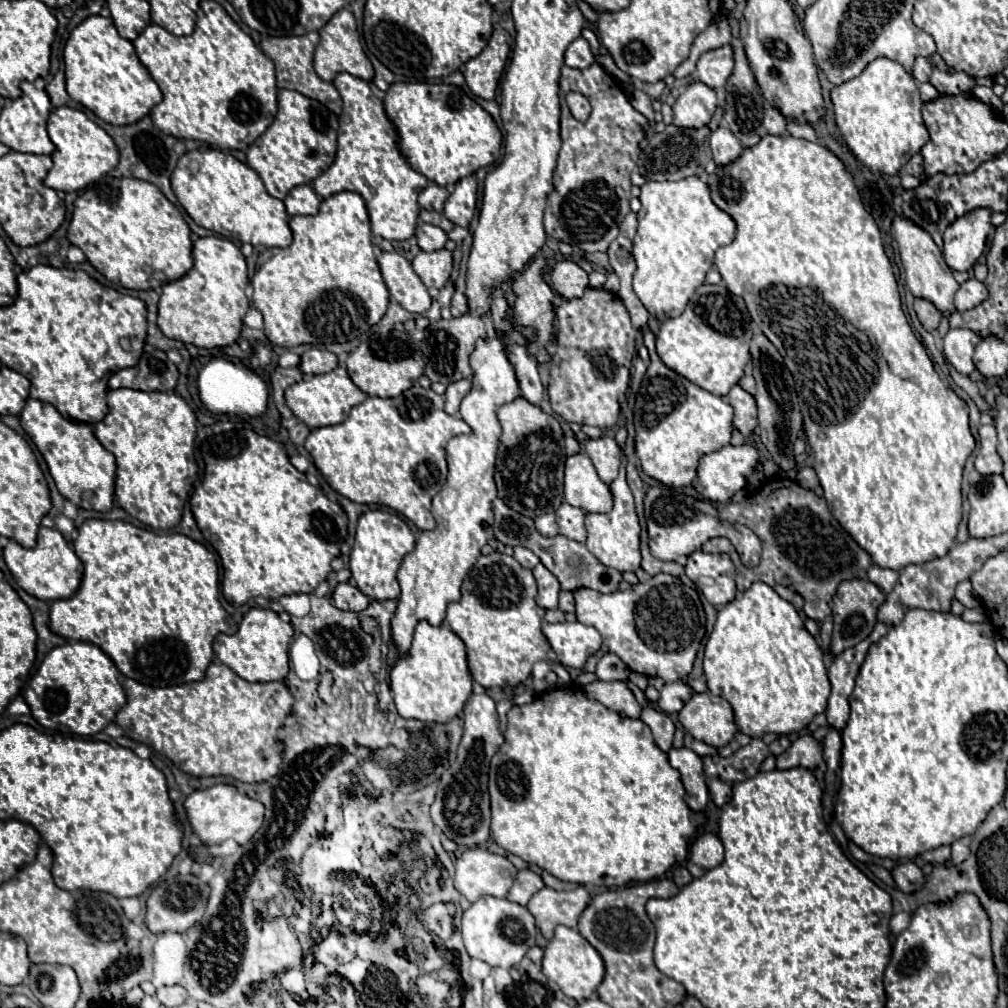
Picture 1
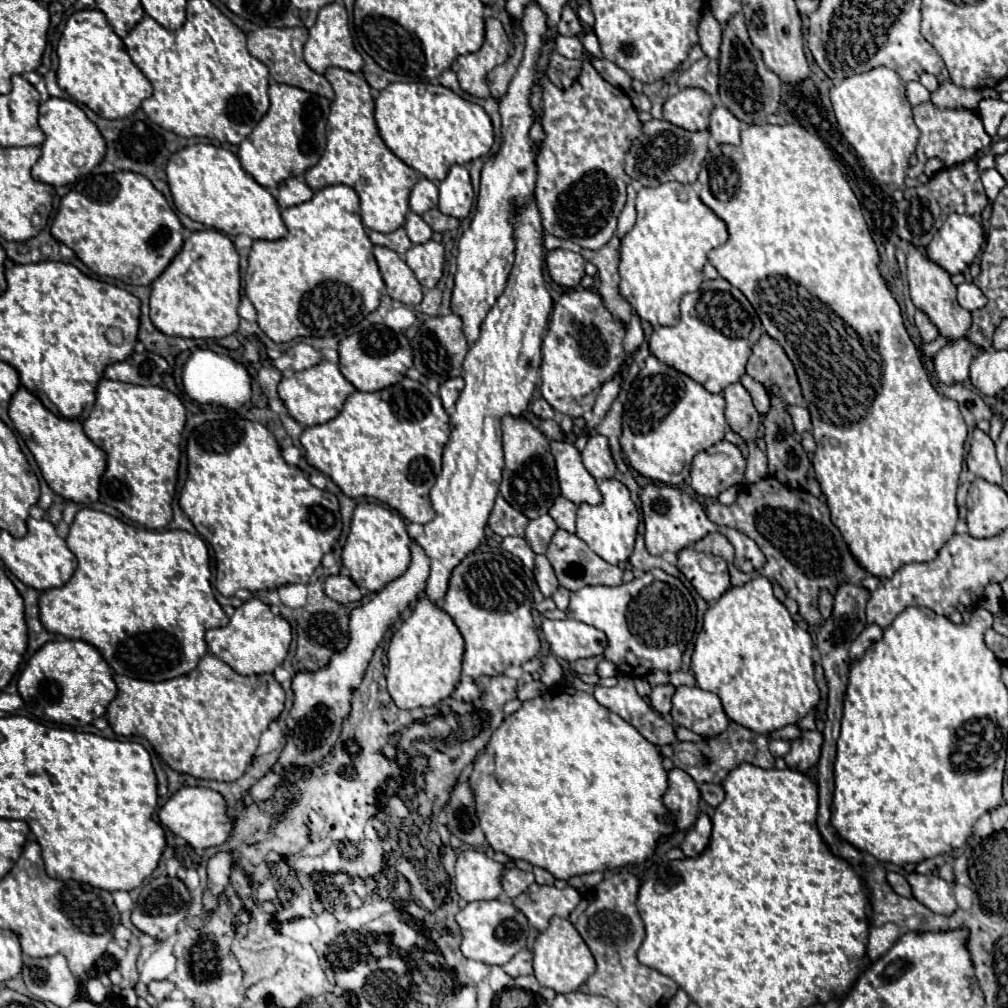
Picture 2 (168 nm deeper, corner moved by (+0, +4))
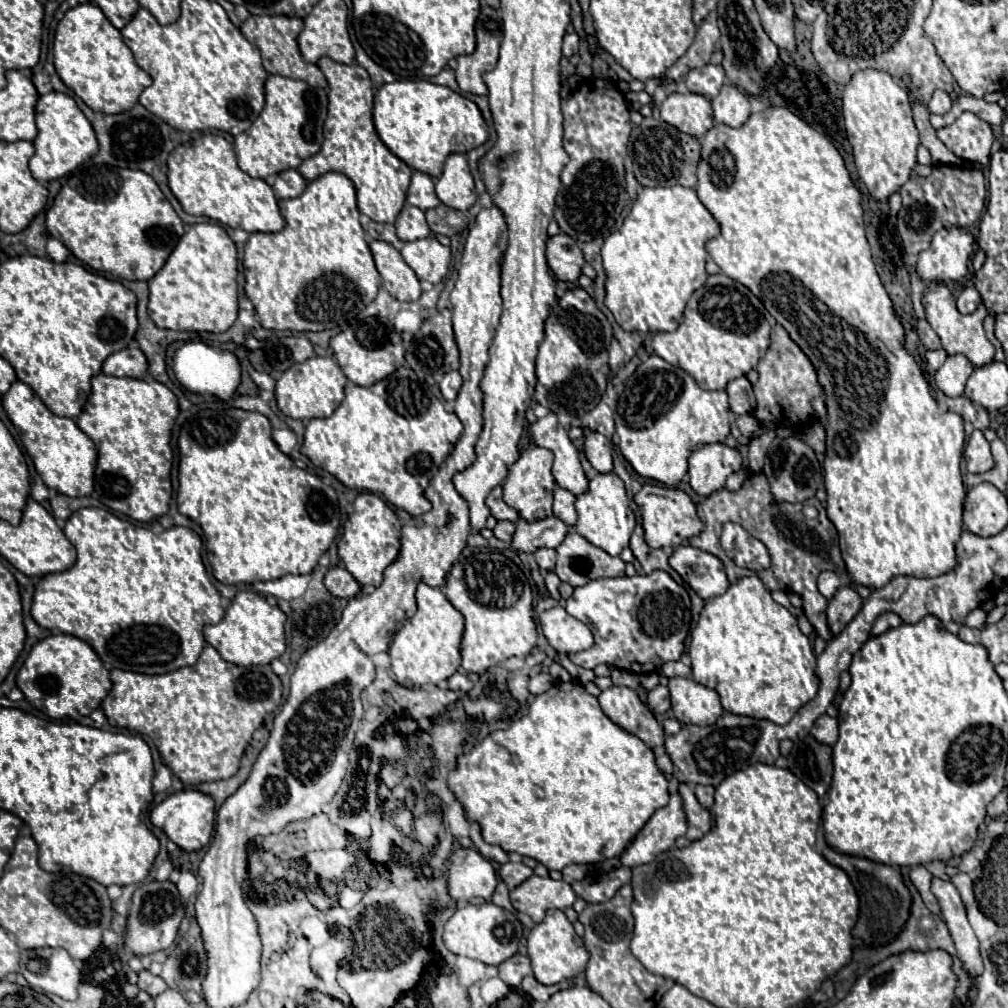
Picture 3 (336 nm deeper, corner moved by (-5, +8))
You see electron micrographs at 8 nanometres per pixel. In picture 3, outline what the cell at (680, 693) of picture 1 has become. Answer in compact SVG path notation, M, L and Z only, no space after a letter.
M657 685L653 691L647 695L647 705L653 713L667 713L671 709L671 699L669 699L669 689L663 685Z

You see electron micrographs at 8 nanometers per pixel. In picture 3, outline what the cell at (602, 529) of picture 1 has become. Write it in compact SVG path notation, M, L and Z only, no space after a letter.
M599 473L589 481L589 491L579 495L575 501L577 509L577 525L575 531L583 535L595 547L601 547L609 555L619 555L629 547L629 539L635 531L635 513L629 507L629 497L623 481L615 473Z

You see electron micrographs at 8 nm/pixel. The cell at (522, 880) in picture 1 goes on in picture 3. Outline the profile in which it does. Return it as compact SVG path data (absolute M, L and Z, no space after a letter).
M505 863L501 865L501 879L505 881L505 885L509 887L509 891L513 891L517 885L521 885L525 879L529 879L533 875L533 869L529 869L525 863Z

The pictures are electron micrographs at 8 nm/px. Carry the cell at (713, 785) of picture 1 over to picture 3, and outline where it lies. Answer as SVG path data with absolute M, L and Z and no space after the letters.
M697 785L695 795L697 795L697 799L699 799L699 803L701 803L703 807L707 807L707 809L713 807L713 795L715 795L715 789L713 789L711 785Z

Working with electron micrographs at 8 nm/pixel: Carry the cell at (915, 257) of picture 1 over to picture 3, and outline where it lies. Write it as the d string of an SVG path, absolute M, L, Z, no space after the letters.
M931 281L925 291L923 291L923 305L925 305L925 315L927 315L927 321L929 325L935 329L935 333L941 337L941 343L943 343L943 349L949 353L949 355L955 355L955 353L963 353L969 357L969 361L979 367L979 365L985 365L985 363L991 363L993 361L993 355L995 355L995 347L989 343L989 339L985 337L985 331L983 331L983 315L977 315L981 311L975 311L975 313L969 313L969 315L963 315L957 305L955 305L955 297L953 293L949 291L949 287L945 283L939 283L939 281Z

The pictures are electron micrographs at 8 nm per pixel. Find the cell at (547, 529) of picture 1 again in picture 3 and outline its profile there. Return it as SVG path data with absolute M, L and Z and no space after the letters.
M553 515L537 521L519 519L513 537L513 549L535 553L541 547L557 547L563 541L567 529L569 527L559 517Z

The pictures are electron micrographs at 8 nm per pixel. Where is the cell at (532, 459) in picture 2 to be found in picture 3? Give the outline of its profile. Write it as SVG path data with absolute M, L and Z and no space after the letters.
M529 445L529 449L521 449L519 459L513 465L509 465L507 479L503 481L503 499L507 501L507 505L517 509L519 517L535 521L553 515L551 505L553 505L553 489L557 487L557 483L551 475L551 463L553 463L553 453L549 449Z

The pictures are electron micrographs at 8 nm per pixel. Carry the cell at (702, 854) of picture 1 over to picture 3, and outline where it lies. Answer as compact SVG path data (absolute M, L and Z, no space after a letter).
M681 783L679 793L683 797L683 807L685 807L687 823L689 823L689 829L687 829L685 837L689 841L697 841L711 829L711 813L709 813L709 809L705 809L697 801L695 791L693 791L693 787L689 783Z

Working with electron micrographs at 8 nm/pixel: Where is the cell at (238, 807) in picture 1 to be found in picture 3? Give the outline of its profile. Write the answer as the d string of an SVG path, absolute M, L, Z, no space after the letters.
M189 789L189 791L177 791L169 795L163 803L153 807L151 811L151 823L155 827L161 827L167 837L177 843L183 851L199 851L205 847L213 837L213 815L215 815L215 801L211 795Z

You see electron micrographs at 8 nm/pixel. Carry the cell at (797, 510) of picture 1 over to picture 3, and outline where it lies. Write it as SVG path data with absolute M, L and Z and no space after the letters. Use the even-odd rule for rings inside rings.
M753 473L745 479L745 483L739 491L729 493L727 489L721 489L719 493L709 495L703 503L697 505L697 513L699 513L701 521L705 523L705 529L697 537L691 537L689 543L697 549L703 549L707 553L717 555L725 565L729 583L735 583L741 577L749 575L747 569L733 567L731 559L727 557L727 553L723 551L723 547L719 543L723 523L733 521L733 523L743 525L753 537L763 541L765 547L769 549L773 565L759 573L765 587L769 591L781 589L781 591L797 593L803 599L803 611L805 611L809 623L815 627L815 631L825 641L831 641L831 633L827 629L827 613L825 613L827 599L817 591L817 577L821 571L835 571L837 575L845 577L847 569L845 569L845 561L843 561L843 555L839 549L839 533L837 533L835 525L829 521L825 507L819 503L817 497L811 497L805 503L777 503L771 493L771 487L769 487L765 473ZM805 507L815 507L817 517L813 517L813 519L807 517L803 513Z

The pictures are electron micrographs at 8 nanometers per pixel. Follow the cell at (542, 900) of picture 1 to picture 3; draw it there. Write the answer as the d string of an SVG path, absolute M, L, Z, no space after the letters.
M529 877L511 891L511 903L515 911L529 915L535 923L543 921L549 909L567 909L577 901L575 891L565 881L555 881L551 877Z

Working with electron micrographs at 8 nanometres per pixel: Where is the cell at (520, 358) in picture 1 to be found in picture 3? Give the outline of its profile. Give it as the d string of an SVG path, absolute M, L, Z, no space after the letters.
M547 413L535 425L529 425L529 435L531 443L553 451L553 477L559 487L571 491L575 497L589 491L589 479L581 467L577 449L555 413Z

